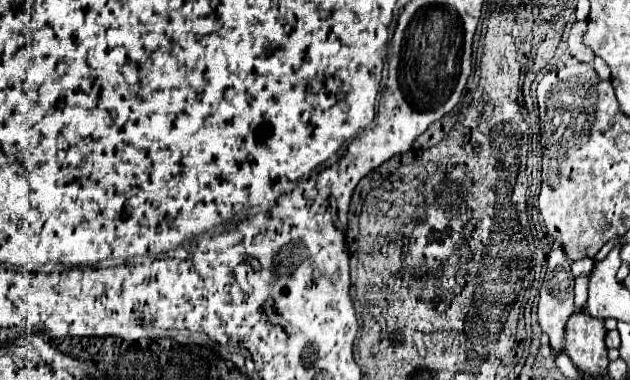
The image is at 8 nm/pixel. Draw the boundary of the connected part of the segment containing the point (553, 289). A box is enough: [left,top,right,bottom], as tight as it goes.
[538,248,574,358]

